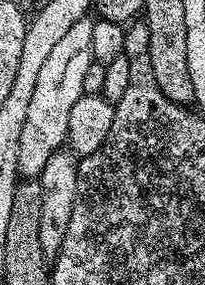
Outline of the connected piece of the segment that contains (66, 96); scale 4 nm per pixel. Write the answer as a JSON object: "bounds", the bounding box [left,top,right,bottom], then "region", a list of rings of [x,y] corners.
{"bounds":[18,17,94,177],"region":[[[87,17],[76,21],[63,39],[52,49],[52,54],[44,61],[36,86],[32,92],[32,102],[28,105],[28,114],[24,120],[24,129],[20,133],[20,161],[18,173],[22,177],[36,177],[44,169],[48,157],[66,143],[68,116],[72,113],[76,101],[80,101],[84,89],[84,76],[88,65],[92,65],[92,25],[94,19]]]}

